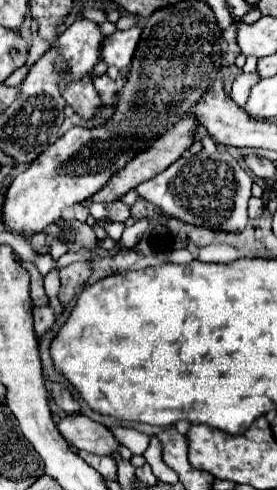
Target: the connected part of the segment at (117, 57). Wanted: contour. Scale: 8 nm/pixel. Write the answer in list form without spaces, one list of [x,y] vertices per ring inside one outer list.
[[[132,26],[130,30],[124,30],[124,32],[114,32],[112,36],[106,38],[106,44],[104,44],[104,60],[108,66],[118,66],[120,70],[122,68],[128,68],[128,64],[132,62],[132,56],[136,52],[136,44],[140,42],[140,32],[142,28],[140,26]]]

